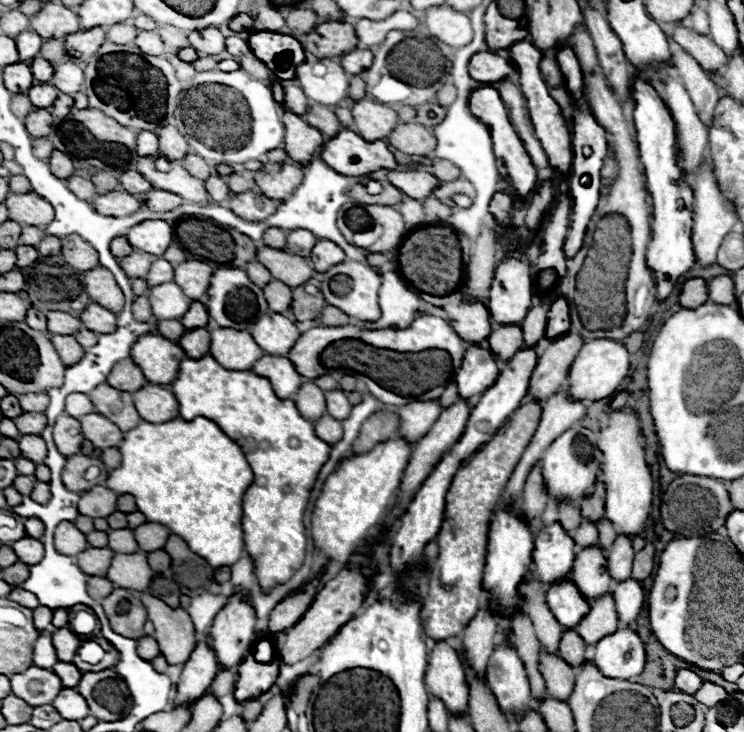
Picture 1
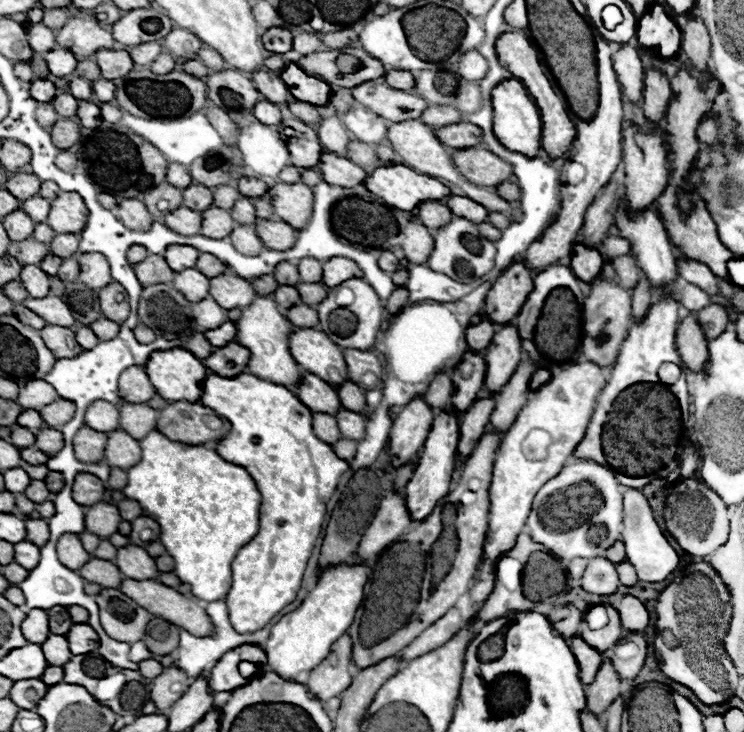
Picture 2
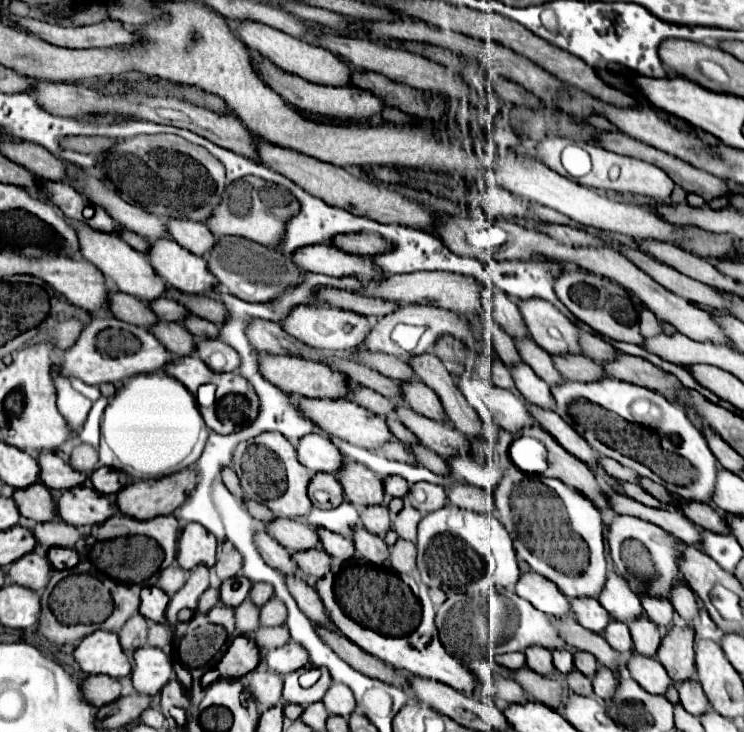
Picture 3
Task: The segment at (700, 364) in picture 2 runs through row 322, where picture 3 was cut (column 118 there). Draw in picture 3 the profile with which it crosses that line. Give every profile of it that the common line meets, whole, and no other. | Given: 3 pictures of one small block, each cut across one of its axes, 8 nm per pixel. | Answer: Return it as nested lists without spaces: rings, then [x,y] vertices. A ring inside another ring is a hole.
[[[88,676],[82,682],[82,692],[90,704],[100,708],[120,698],[122,684],[112,676]]]

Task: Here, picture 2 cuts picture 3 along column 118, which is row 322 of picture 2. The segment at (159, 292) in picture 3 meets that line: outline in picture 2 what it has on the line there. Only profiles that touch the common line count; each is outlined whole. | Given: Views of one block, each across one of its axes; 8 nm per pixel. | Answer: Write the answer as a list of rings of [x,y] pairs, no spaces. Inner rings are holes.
[[[258,296],[252,302],[252,306],[242,310],[242,316],[236,322],[236,328],[238,328],[236,342],[240,346],[246,346],[252,352],[252,358],[248,360],[248,372],[272,384],[280,384],[280,386],[286,386],[288,390],[294,390],[294,386],[298,386],[302,378],[302,368],[296,364],[296,360],[292,358],[288,350],[288,338],[292,334],[292,324],[278,310],[276,300],[270,296]]]

